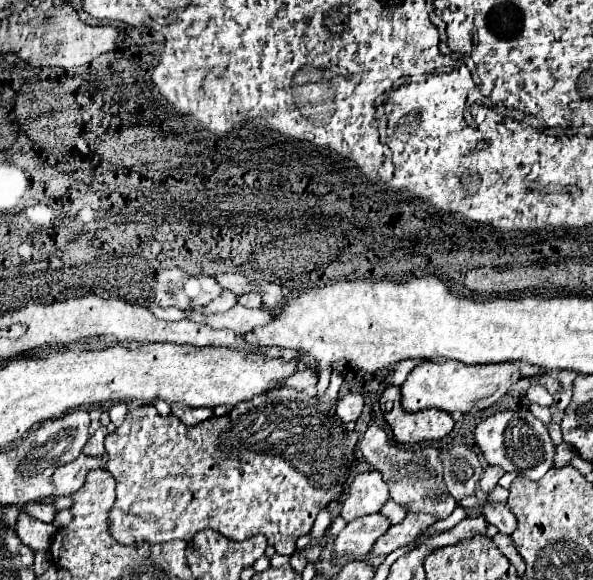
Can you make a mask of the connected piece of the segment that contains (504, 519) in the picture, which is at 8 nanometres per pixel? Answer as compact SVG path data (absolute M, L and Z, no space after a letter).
M486 501L486 503L484 503L484 507L482 507L482 515L486 517L486 521L488 521L488 523L496 525L502 533L506 533L506 535L512 535L512 533L514 533L516 517L514 517L514 513L506 507L506 503L490 505L490 503Z

